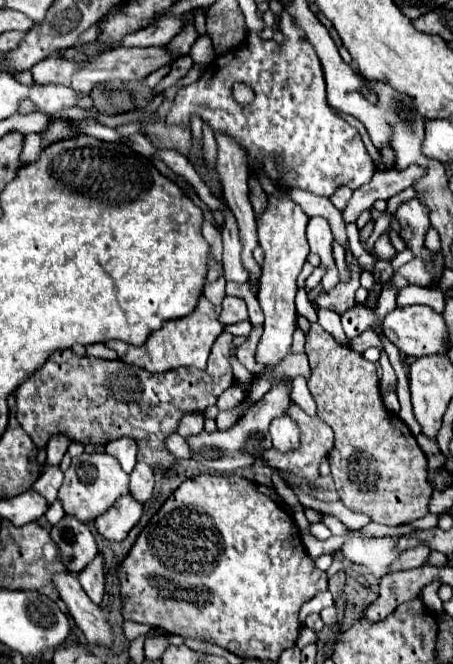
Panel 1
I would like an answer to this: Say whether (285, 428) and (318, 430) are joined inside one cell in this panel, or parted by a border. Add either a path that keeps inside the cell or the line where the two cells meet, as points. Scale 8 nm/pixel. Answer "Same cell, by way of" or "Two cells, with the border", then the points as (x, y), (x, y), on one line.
Two cells, with the border (272, 447), (281, 452), (290, 452), (299, 447), (300, 434), (297, 423), (293, 422), (287, 414)

